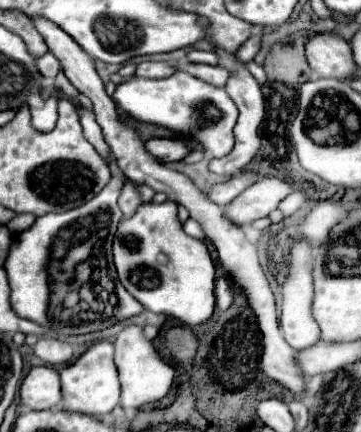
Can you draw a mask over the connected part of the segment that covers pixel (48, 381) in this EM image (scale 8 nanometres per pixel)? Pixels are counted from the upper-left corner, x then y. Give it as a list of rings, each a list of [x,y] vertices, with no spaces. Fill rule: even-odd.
[[[33,367],[19,389],[21,405],[31,411],[45,411],[57,407],[61,401],[59,373],[51,367]]]

